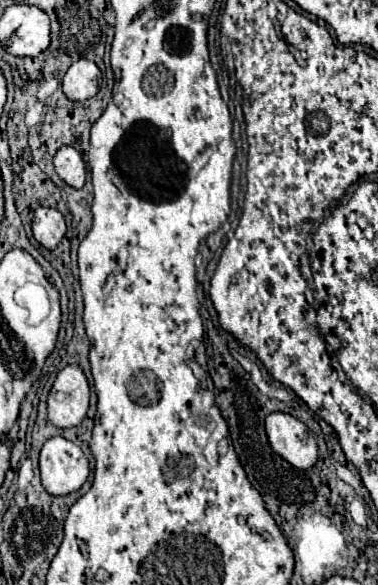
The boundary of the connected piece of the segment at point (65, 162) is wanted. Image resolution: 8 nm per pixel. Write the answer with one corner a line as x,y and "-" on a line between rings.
61,147
53,159
57,175
73,189
85,185
85,163
75,147

